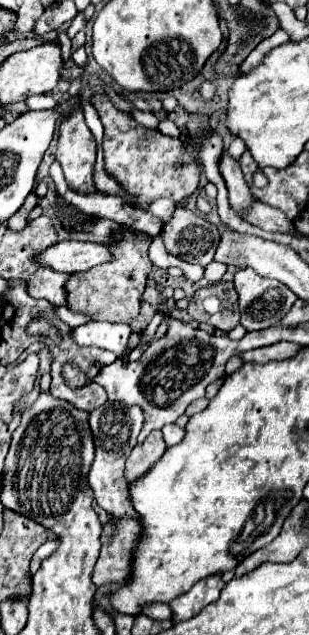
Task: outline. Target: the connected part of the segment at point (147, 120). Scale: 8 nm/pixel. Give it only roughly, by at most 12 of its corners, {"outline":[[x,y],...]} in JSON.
{"outline":[[131,109],[129,115],[143,127],[157,127],[157,115]]}

